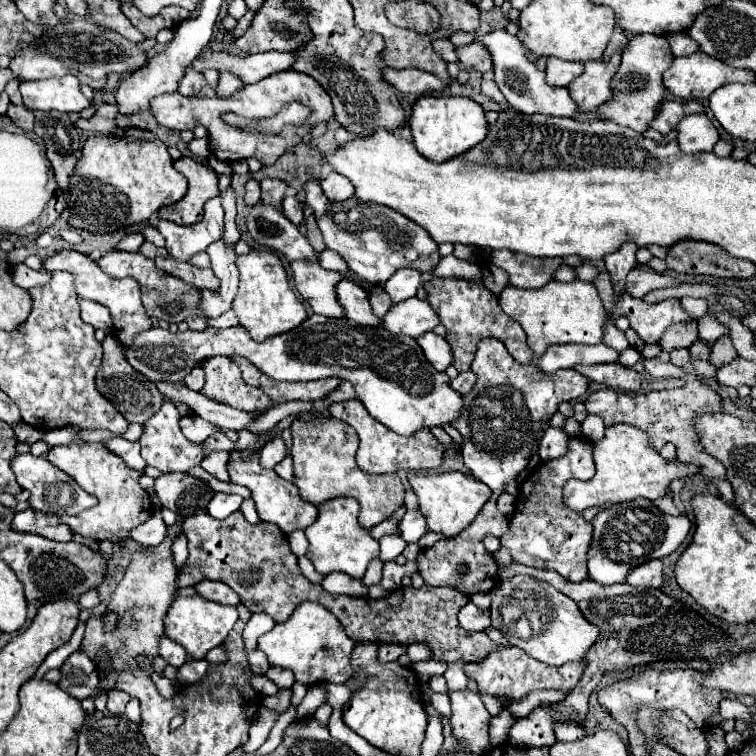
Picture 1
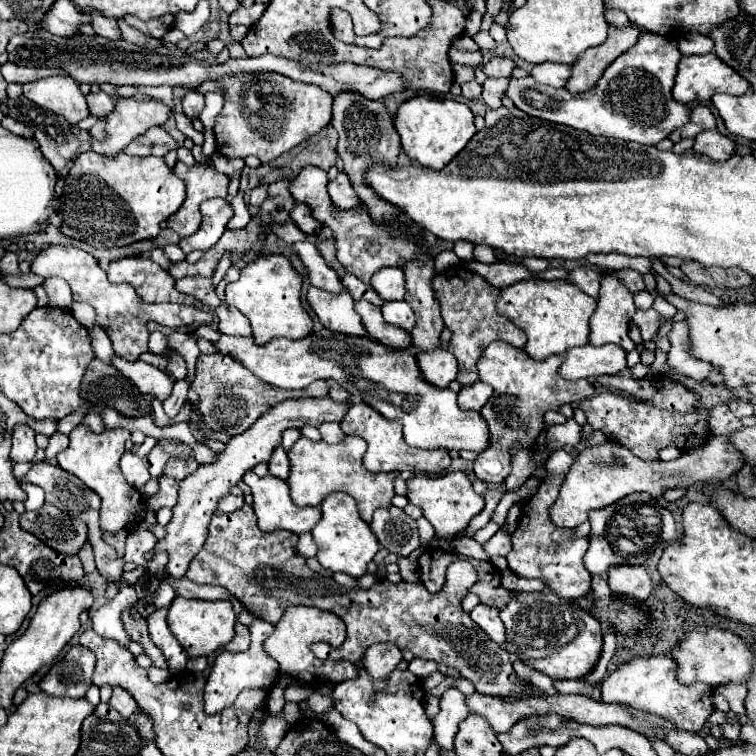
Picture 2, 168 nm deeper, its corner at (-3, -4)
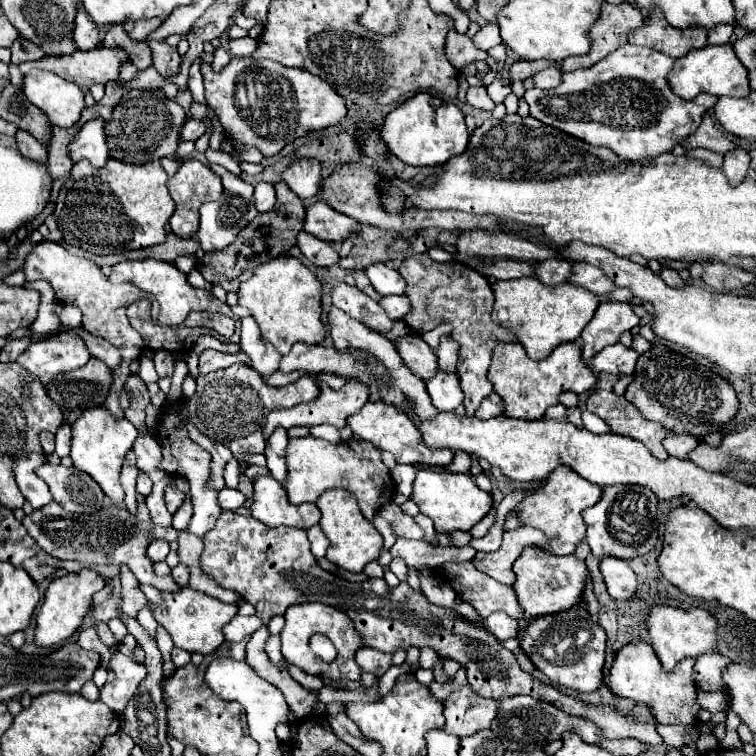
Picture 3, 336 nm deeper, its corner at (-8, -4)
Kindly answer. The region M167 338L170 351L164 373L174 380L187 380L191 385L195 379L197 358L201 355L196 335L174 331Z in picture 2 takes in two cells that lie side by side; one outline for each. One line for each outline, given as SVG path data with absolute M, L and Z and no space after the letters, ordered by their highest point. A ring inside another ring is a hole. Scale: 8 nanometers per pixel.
M174 331L167 338L168 348L177 351L185 359L188 367L188 373L185 378L188 384L191 385L195 379L197 358L201 355L197 345L196 335L193 332L186 334Z
M170 350L169 355L167 355L167 365L165 365L164 373L174 380L186 380L187 368L185 359L177 351Z

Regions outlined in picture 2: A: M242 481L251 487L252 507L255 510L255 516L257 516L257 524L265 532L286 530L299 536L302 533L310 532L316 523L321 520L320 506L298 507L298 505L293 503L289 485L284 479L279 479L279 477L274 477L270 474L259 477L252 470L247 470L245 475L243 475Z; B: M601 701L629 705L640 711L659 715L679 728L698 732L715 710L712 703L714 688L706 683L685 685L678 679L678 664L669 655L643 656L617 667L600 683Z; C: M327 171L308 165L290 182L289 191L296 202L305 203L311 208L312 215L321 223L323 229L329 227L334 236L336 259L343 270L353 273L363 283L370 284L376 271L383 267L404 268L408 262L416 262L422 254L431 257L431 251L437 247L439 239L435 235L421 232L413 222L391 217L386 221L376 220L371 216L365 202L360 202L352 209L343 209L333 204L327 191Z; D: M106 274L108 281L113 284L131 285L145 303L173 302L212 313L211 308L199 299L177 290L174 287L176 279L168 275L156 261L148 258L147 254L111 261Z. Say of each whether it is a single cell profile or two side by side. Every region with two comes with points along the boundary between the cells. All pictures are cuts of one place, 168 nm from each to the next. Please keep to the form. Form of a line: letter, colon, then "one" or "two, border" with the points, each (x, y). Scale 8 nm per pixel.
A: one
B: one
C: one
D: one

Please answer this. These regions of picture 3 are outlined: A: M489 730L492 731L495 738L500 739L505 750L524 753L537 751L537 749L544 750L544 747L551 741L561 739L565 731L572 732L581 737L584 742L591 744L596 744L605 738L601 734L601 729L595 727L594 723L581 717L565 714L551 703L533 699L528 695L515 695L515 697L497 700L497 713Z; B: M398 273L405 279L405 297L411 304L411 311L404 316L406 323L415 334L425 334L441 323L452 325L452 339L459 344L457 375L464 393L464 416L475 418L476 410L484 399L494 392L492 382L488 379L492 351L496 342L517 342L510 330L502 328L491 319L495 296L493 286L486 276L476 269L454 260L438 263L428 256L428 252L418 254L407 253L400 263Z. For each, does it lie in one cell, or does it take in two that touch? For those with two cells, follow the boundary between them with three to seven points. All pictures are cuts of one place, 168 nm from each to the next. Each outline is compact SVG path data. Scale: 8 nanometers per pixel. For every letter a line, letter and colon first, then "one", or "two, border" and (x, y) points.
A: one
B: one

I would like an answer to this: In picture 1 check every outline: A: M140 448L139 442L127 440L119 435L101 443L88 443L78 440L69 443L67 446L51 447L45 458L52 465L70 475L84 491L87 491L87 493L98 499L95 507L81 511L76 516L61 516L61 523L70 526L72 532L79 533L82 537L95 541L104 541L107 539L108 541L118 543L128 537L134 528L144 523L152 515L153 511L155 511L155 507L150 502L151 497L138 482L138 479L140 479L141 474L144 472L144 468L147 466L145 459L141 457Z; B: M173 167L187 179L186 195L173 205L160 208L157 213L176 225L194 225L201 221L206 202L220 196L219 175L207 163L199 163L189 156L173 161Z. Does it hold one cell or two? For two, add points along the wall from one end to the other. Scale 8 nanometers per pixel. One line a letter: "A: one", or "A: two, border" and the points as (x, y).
A: two, border (105, 442), (104, 444), (117, 454), (128, 467), (141, 473)
B: one

